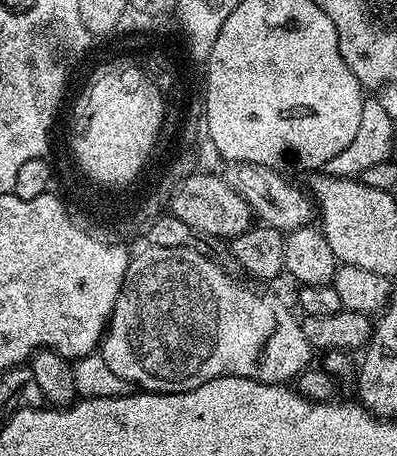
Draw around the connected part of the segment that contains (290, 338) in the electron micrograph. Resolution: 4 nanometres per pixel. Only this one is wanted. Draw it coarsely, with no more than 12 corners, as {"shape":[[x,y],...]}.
{"shape":[[211,256],[129,259],[98,349],[146,392],[295,381],[314,350]]}

